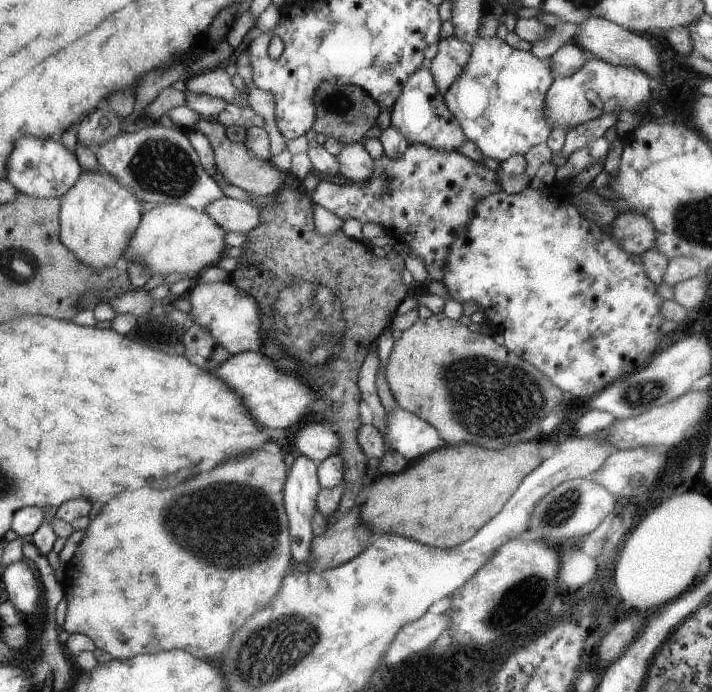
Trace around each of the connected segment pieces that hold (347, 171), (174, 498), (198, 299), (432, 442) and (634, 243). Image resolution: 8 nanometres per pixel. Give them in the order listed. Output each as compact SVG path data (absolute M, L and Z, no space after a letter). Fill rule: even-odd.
M356 142L344 145L336 158L342 176L354 182L364 182L371 178L375 162L362 144Z
M260 448L176 488L124 490L112 502L101 504L101 511L90 520L76 552L66 563L63 591L67 613L62 634L85 634L118 660L180 648L198 658L222 654L232 634L282 588L293 557L282 492L286 484L284 456Z
M233 281L202 284L198 282L189 290L191 309L189 324L199 324L215 335L220 346L231 351L232 355L244 351L259 351L262 338L258 333L260 328L260 312L252 296L240 292Z
M399 406L397 409L390 414L387 413L384 436L394 451L413 462L446 444L431 423Z
M628 209L627 212L622 211L613 220L610 234L625 251L636 256L652 249L658 238L653 222L632 209Z

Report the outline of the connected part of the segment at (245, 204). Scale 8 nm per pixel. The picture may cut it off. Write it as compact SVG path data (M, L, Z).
M222 197L204 209L221 227L235 233L247 233L261 223L261 212L252 202Z

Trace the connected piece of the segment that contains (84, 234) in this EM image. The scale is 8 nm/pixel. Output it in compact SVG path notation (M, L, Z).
M84 171L61 197L62 241L83 262L95 269L120 265L132 235L139 226L142 204L130 187L115 176Z

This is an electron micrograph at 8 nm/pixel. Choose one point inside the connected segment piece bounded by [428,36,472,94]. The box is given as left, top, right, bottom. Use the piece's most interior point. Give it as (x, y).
(453, 53)

